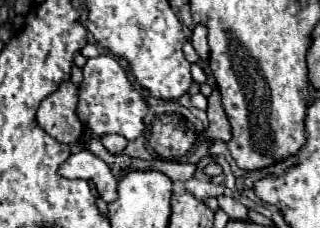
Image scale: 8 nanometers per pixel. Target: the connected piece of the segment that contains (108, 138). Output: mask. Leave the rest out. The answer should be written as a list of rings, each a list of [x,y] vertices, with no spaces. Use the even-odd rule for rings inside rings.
[[[105,134],[105,136],[101,136],[101,142],[103,142],[103,146],[105,146],[111,154],[123,152],[123,148],[127,146],[127,138],[123,138],[123,136],[119,136],[119,134]]]

